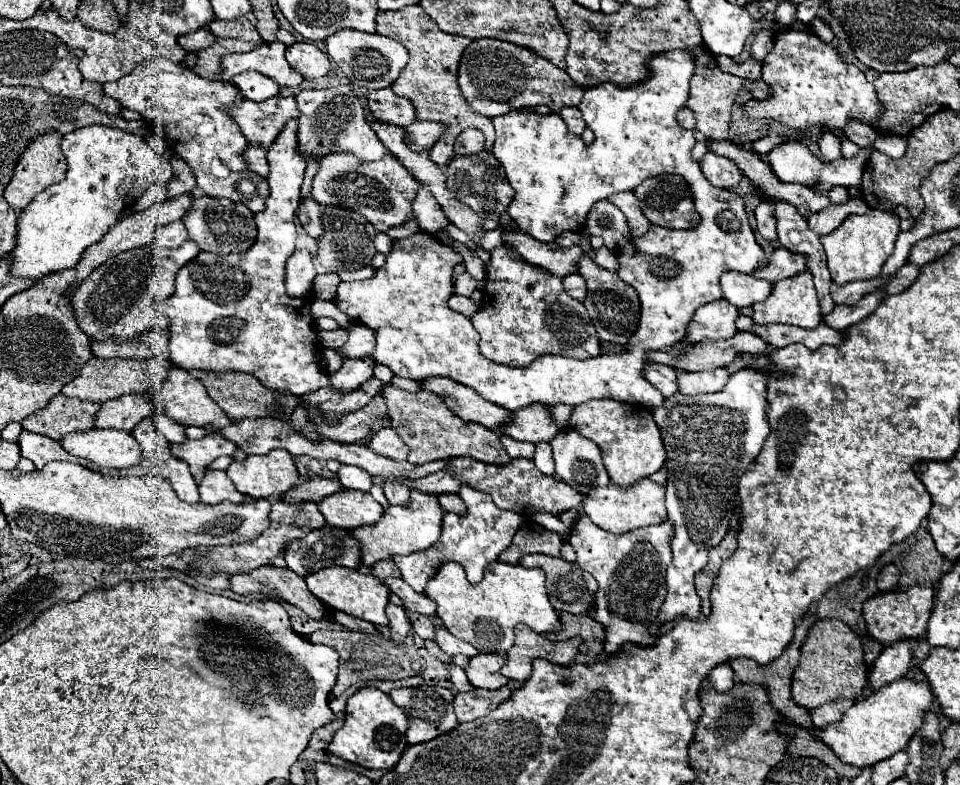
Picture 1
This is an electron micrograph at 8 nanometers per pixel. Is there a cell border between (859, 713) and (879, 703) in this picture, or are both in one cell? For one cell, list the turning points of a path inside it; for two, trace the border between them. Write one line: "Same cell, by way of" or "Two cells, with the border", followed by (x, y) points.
Same cell, by way of (869, 709)

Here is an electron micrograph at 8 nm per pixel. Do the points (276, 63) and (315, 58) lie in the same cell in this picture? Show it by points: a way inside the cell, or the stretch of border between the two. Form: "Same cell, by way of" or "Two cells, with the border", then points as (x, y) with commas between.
Two cells, with the border (287, 48), (285, 51), (285, 57), (288, 61), (288, 64), (290, 64), (292, 68), (295, 68), (302, 76)

